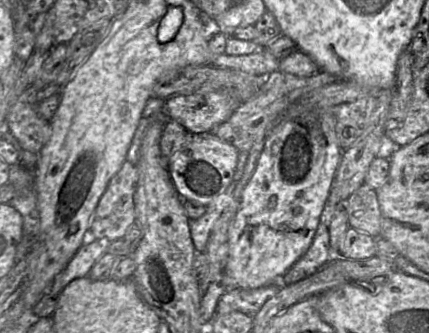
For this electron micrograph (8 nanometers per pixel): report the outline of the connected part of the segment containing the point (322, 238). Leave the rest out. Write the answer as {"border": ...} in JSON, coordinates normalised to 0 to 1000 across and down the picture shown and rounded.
{"border":[[[748,664],[718,751],[653,835],[655,856],[674,856],[725,829],[767,787],[767,685]]]}

